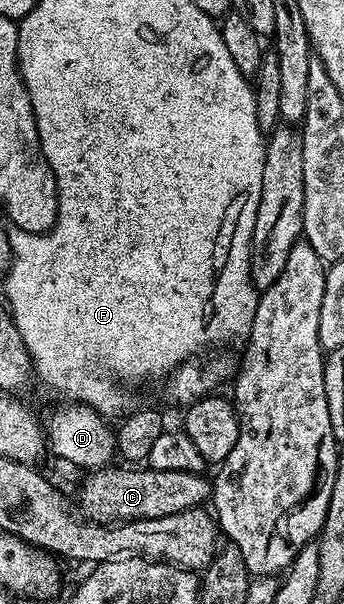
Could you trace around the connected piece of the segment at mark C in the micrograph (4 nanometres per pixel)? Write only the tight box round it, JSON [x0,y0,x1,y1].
[77,464,213,524]

